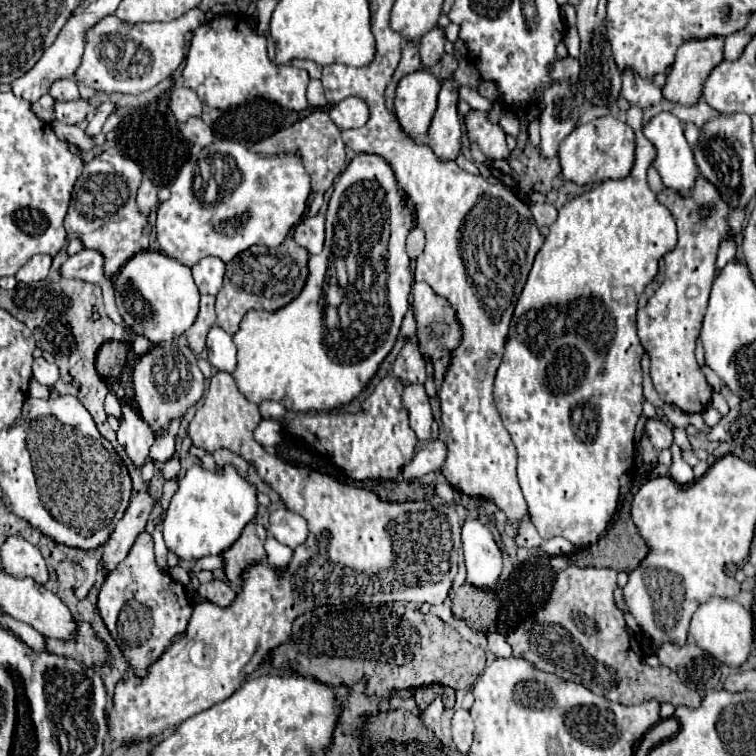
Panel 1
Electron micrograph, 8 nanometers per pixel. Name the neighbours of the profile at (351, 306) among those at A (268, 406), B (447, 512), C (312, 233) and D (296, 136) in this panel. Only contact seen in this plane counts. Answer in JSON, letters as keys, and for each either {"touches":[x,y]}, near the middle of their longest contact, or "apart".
{"A":{"touches":[273,400]},"B":{"touches":[242,392]},"C":{"touches":[324,237]},"D":{"touches":[338,175]}}

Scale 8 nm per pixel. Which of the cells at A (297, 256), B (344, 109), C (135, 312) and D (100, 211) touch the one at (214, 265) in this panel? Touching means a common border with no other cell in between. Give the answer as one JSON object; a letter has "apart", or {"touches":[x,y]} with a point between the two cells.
{"A":{"touches":[223,279]},"B":"apart","C":{"touches":[194,282]},"D":"apart"}

